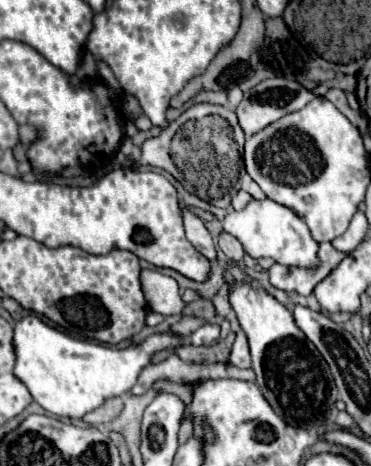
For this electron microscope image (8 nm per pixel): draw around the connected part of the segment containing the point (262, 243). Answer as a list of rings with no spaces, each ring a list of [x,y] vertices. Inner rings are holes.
[[[252,200],[242,210],[232,210],[230,214],[226,214],[222,224],[228,234],[236,236],[244,244],[244,250],[252,258],[268,256],[280,264],[304,266],[304,268],[314,268],[318,264],[318,258],[316,258],[318,244],[310,236],[306,222],[300,216],[296,216],[290,208],[274,200],[262,200],[262,202]]]

